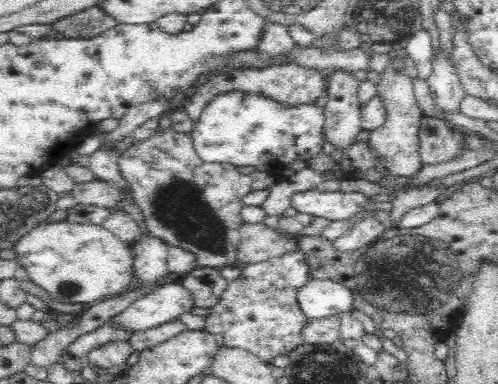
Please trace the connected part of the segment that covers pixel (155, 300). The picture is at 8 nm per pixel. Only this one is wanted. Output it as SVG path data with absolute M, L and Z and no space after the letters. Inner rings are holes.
M177 279L166 281L154 292L136 299L110 321L115 326L123 326L134 332L142 331L178 319L181 314L190 313L194 307L191 292Z

